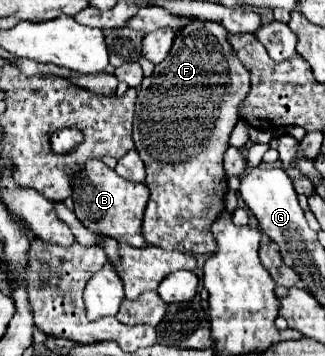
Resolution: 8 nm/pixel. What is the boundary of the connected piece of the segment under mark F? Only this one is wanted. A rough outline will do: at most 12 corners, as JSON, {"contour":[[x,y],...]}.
{"contour":[[216,21],[138,87],[150,245],[214,253],[250,71]]}

